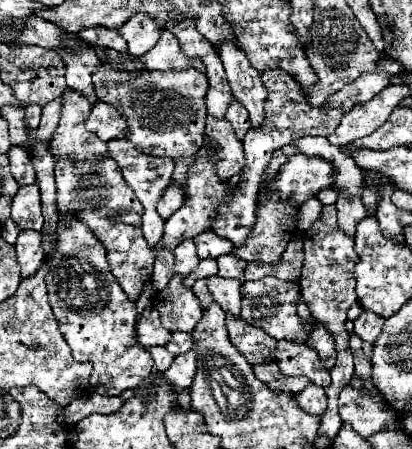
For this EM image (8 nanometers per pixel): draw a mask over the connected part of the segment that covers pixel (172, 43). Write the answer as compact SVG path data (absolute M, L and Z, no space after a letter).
M165 30L157 42L157 46L151 48L147 56L143 56L143 64L147 70L189 70L195 68L199 72L205 72L205 64L201 58L189 58L183 54L179 40Z

